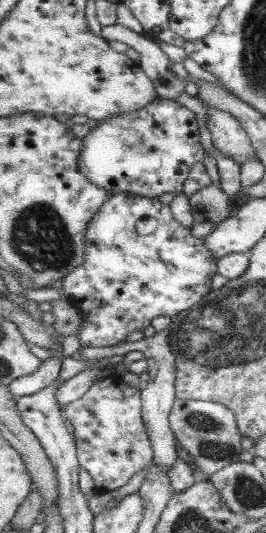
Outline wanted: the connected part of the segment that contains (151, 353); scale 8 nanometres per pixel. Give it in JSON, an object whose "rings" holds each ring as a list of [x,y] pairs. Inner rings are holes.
{"rings":[[[167,329],[163,332],[158,332],[156,335],[145,338],[140,341],[119,343],[115,347],[81,347],[78,349],[84,360],[93,361],[111,356],[124,356],[131,351],[142,352],[144,359],[148,363],[147,372],[150,380],[146,388],[142,391],[142,411],[144,414],[145,423],[148,426],[148,434],[152,439],[154,465],[169,472],[171,467],[180,459],[178,450],[178,439],[170,424],[170,415],[174,408],[174,403],[177,401],[177,391],[175,382],[177,382],[177,359],[171,347],[171,330]]]}

